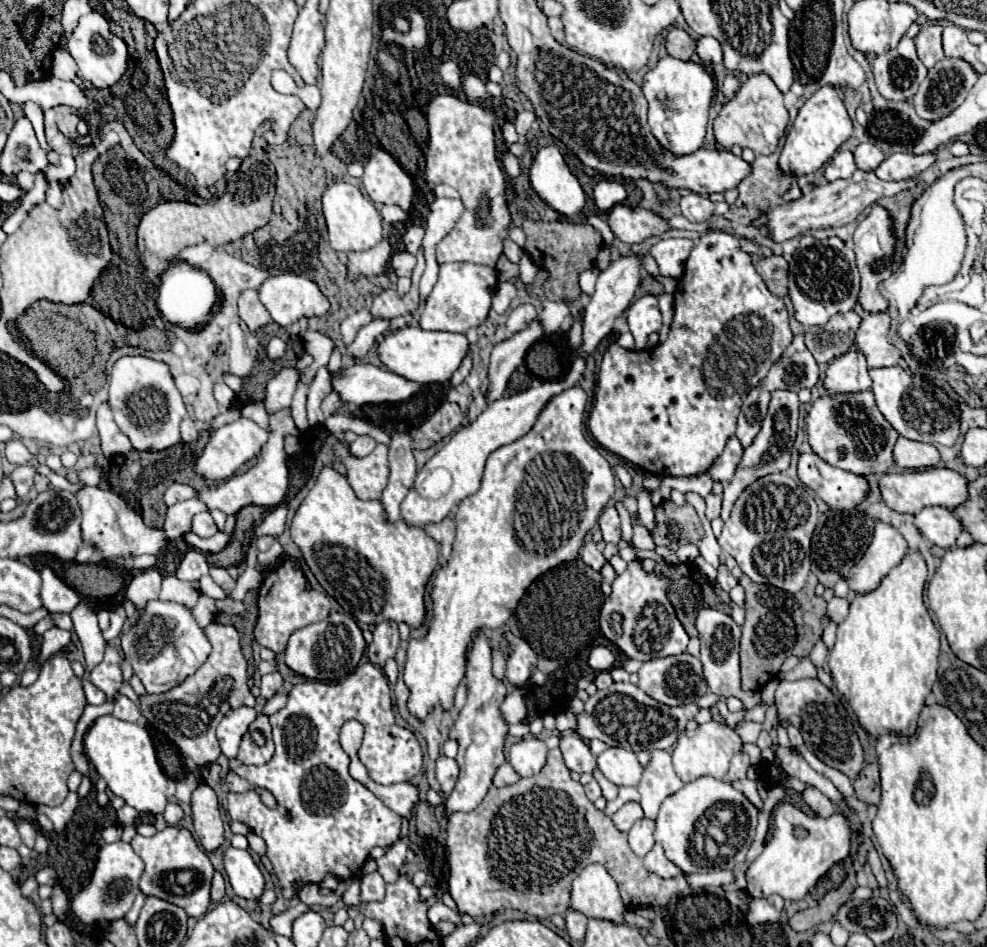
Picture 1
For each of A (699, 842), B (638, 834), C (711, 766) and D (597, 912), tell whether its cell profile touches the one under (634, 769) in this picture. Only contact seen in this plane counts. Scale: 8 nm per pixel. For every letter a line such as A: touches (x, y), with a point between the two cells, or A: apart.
A: apart
B: apart
C: apart
D: apart

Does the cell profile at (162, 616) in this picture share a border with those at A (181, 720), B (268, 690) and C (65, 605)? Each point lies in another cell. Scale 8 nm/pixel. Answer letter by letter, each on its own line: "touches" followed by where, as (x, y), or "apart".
A: touches (194, 672)
B: apart
C: apart

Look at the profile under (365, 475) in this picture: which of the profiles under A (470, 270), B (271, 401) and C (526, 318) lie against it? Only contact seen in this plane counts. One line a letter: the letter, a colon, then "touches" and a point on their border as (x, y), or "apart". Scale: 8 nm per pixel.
A: apart
B: apart
C: apart

